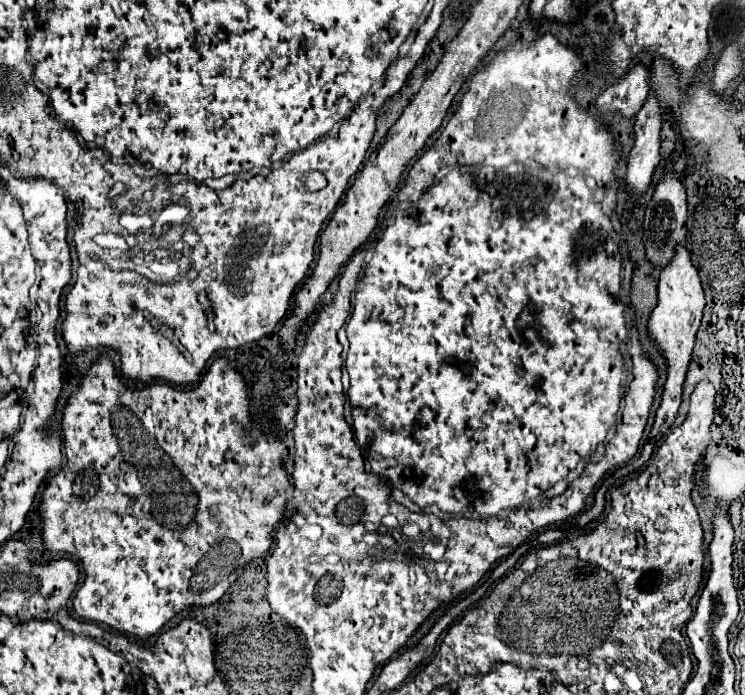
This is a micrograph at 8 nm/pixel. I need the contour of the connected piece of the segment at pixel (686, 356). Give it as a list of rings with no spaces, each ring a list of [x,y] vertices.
[[[678,247],[676,249],[676,255],[672,259],[672,263],[668,267],[662,269],[660,273],[660,285],[658,285],[658,305],[654,307],[652,315],[650,315],[650,321],[648,321],[648,335],[650,335],[650,341],[658,347],[658,351],[662,353],[666,365],[668,365],[668,371],[666,371],[666,383],[664,383],[664,393],[662,393],[662,403],[656,411],[656,417],[654,417],[654,425],[650,429],[650,435],[648,435],[648,441],[644,443],[642,447],[642,453],[638,459],[630,461],[628,465],[616,469],[610,477],[606,477],[602,481],[602,485],[598,487],[596,495],[594,495],[594,505],[580,513],[579,515],[571,518],[567,521],[567,524],[571,527],[585,528],[590,521],[594,521],[602,509],[604,509],[604,493],[608,487],[612,487],[616,481],[628,477],[630,473],[641,470],[644,463],[648,461],[648,457],[651,457],[654,450],[654,443],[660,441],[666,431],[670,429],[670,425],[674,423],[674,417],[678,413],[678,407],[680,407],[680,401],[682,401],[682,383],[684,383],[684,377],[686,377],[686,371],[688,371],[688,363],[690,363],[690,355],[692,355],[692,347],[694,347],[694,337],[696,337],[696,331],[700,327],[700,321],[702,321],[702,311],[704,311],[704,305],[706,305],[706,299],[704,299],[704,291],[702,291],[702,285],[700,285],[700,277],[698,277],[698,271],[696,267],[692,265],[690,261],[690,255],[684,247]]]

